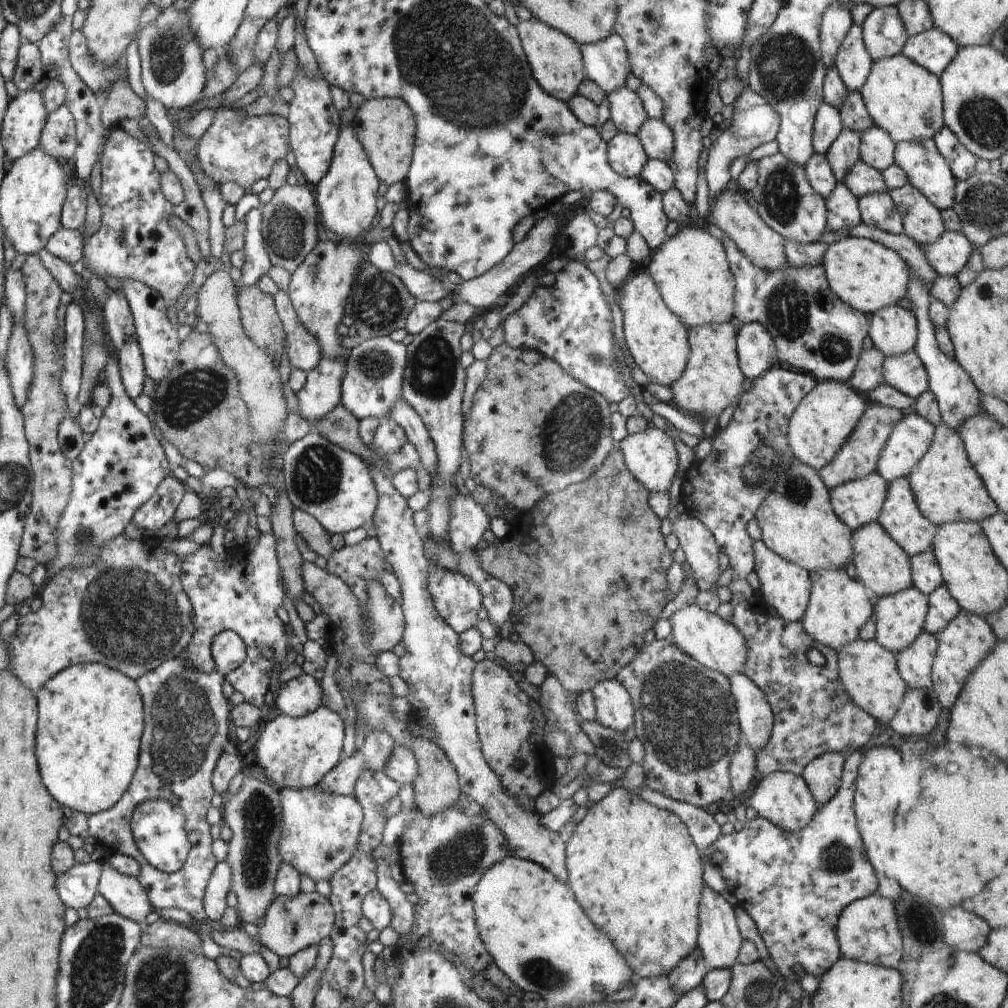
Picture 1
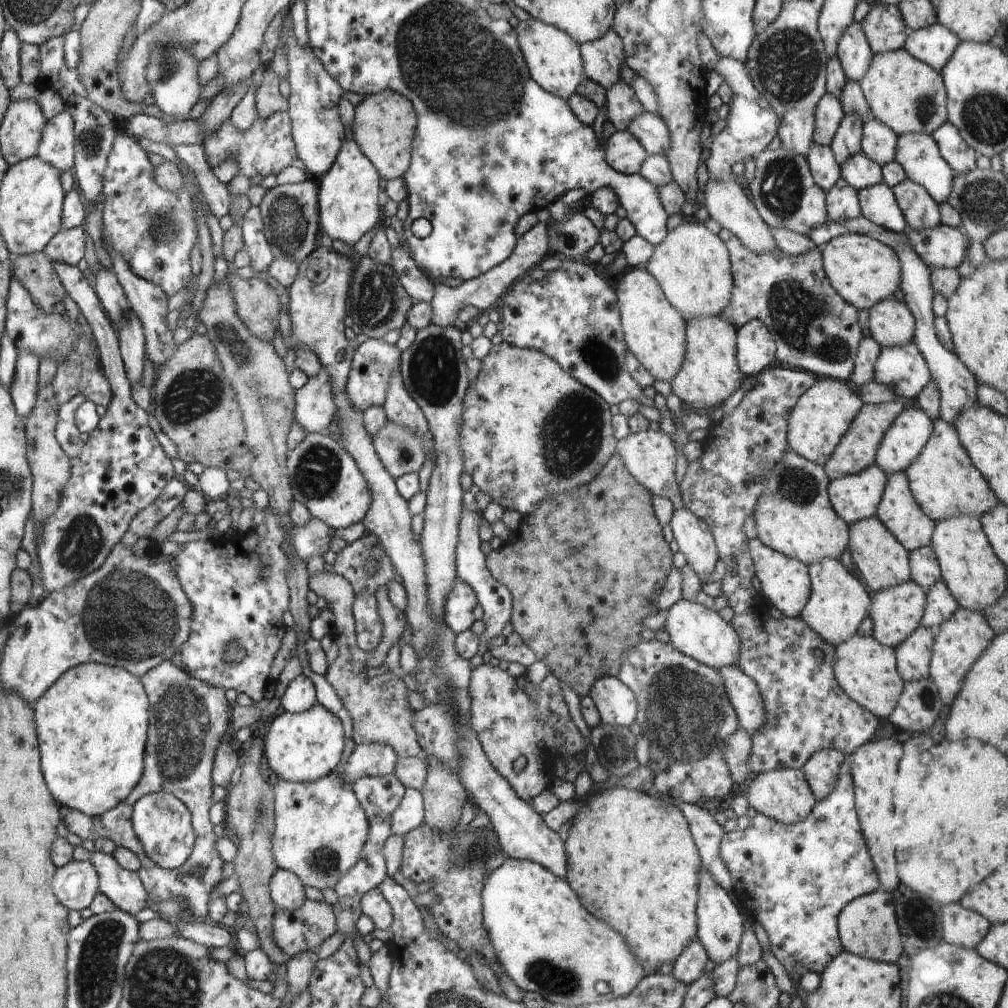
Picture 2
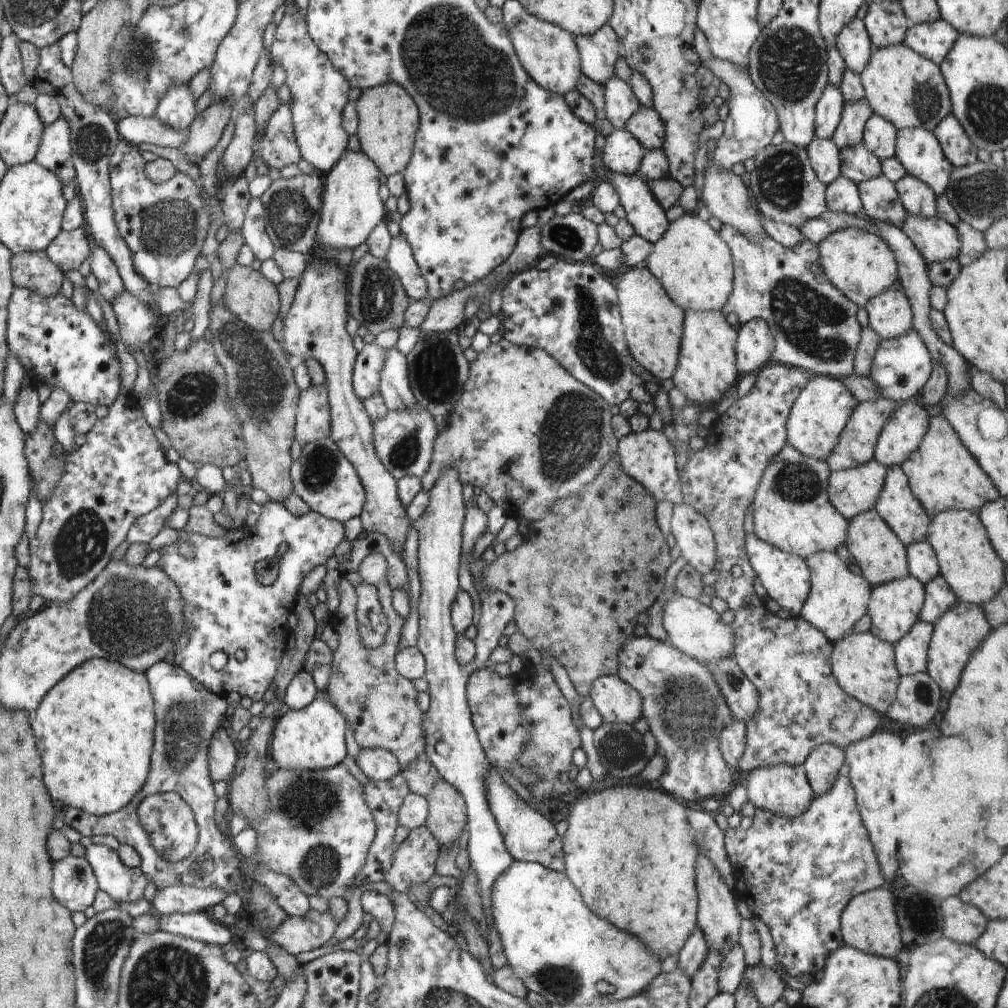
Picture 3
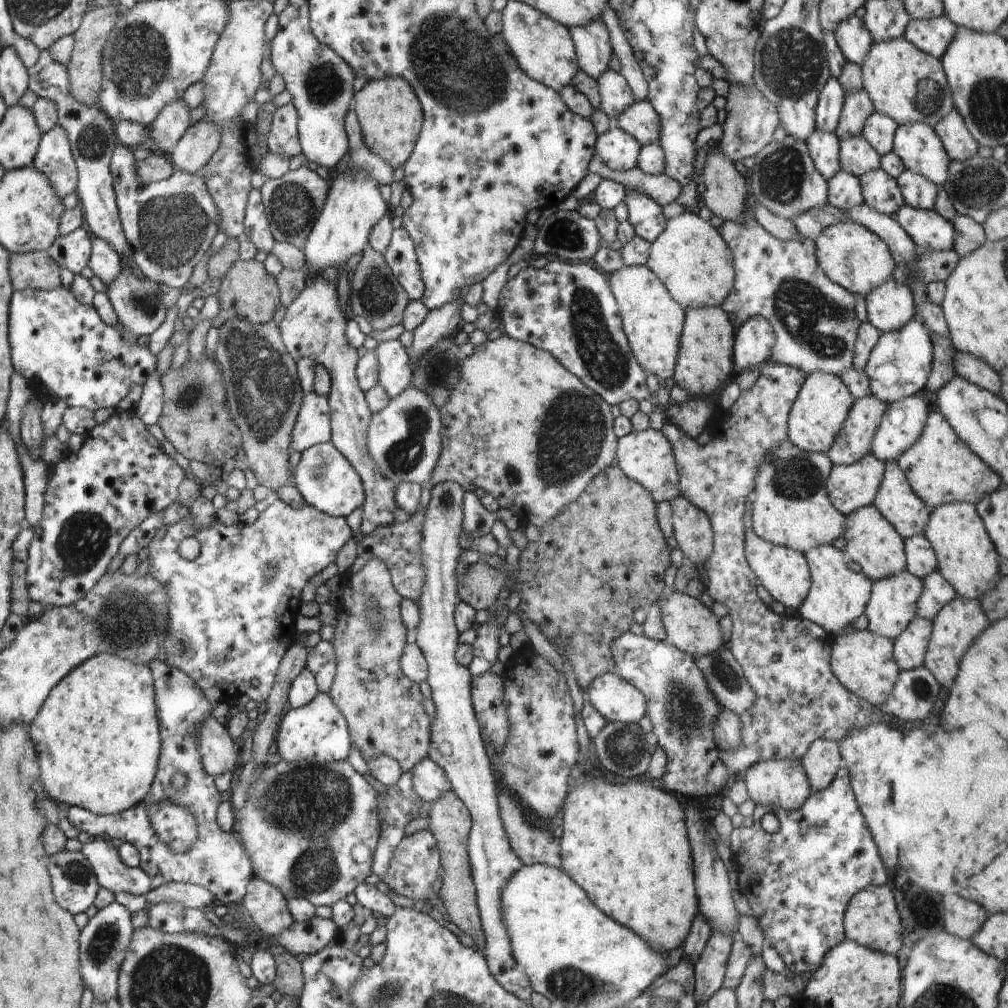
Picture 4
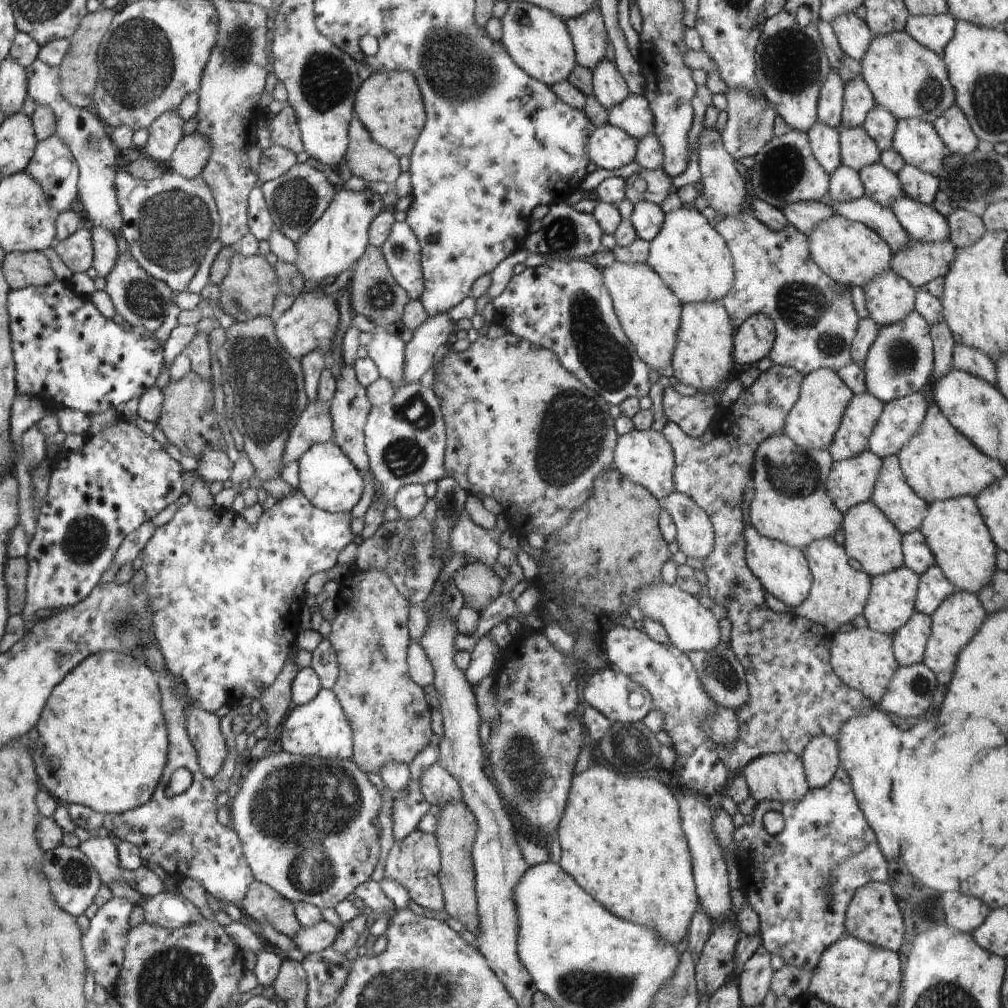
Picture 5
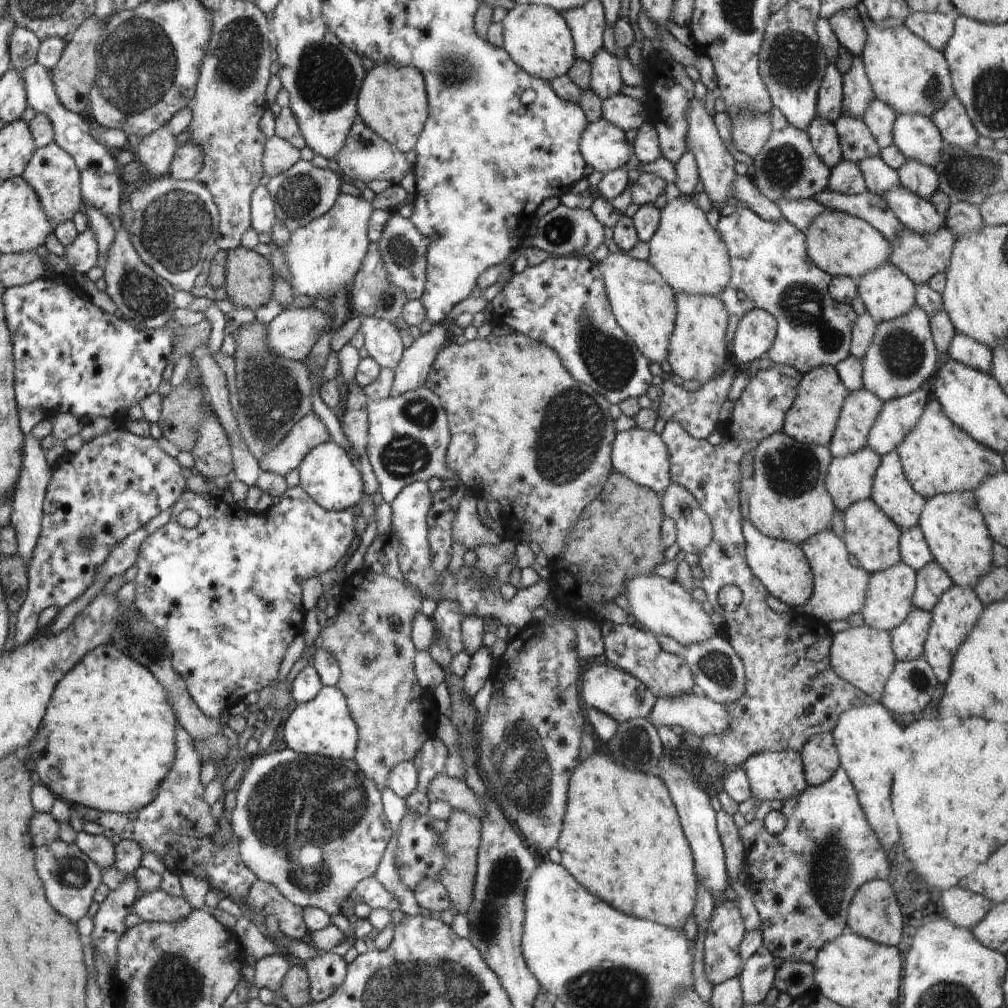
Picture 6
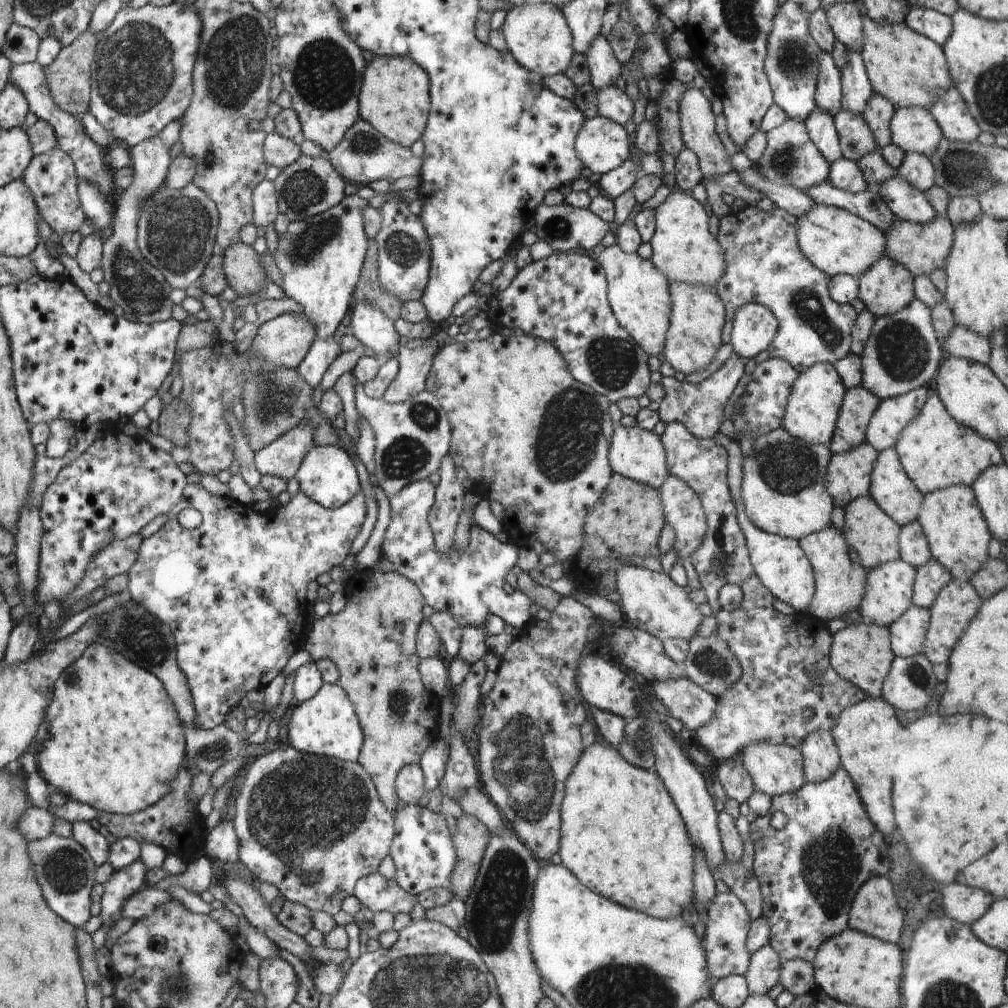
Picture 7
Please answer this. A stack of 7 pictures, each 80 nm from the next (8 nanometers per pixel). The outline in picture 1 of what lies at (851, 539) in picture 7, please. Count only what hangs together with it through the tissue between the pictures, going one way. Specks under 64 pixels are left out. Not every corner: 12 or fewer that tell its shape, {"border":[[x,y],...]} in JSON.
{"border":[[876,521],[852,533],[858,580],[878,598],[913,586],[911,557]]}

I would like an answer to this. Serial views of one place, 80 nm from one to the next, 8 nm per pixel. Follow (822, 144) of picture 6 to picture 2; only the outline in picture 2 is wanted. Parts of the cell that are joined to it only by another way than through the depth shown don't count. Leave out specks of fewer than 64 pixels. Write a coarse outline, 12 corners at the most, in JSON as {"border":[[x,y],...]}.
{"border":[[812,143],[806,156],[827,193],[841,177],[830,147]]}

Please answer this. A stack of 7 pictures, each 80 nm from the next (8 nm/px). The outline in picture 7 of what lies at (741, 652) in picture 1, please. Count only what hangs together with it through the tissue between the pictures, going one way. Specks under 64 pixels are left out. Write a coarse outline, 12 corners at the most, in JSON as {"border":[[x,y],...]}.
{"border":[[615,565],[620,608],[661,641],[690,642],[704,616],[664,572]]}

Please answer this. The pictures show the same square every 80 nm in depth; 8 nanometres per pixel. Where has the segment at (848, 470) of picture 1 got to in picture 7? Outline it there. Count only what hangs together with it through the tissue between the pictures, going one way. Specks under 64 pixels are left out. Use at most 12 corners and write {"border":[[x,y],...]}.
{"border":[[846,389],[829,444],[844,454],[865,442],[880,399]]}

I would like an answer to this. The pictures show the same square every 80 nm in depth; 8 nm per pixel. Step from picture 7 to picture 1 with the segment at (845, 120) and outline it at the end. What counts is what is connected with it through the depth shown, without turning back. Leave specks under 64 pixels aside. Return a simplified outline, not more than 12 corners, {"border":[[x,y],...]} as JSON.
{"border":[[860,160],[843,183],[856,198],[889,192],[883,174]]}

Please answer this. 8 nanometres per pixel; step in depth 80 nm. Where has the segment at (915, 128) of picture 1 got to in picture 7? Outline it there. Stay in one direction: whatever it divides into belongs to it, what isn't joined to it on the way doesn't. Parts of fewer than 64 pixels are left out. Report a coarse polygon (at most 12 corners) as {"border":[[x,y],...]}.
{"border":[[863,22],[874,94],[929,111],[951,85],[942,47],[905,22]]}

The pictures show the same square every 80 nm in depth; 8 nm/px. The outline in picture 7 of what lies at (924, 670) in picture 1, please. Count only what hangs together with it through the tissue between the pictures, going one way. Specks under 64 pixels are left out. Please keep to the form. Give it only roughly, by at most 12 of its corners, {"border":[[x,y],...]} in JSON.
{"border":[[911,604],[889,626],[896,657],[923,654],[929,609]]}

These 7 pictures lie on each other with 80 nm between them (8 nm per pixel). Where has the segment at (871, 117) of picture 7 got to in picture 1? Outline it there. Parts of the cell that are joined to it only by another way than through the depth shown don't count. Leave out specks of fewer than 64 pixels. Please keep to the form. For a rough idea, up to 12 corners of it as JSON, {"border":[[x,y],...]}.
{"border":[[876,126],[860,137],[859,160],[886,170],[895,142]]}

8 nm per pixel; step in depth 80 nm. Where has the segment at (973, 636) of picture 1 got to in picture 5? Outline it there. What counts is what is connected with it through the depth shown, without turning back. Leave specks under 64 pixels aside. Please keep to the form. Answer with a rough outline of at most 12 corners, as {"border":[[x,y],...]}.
{"border":[[956,590],[931,614],[923,663],[949,684],[987,617]]}

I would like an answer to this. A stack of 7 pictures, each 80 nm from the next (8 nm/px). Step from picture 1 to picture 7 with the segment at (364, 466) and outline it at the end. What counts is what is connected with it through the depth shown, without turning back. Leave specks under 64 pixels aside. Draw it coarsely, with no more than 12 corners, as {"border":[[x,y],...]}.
{"border":[[314,444],[295,472],[300,491],[329,509],[360,491],[342,447]]}

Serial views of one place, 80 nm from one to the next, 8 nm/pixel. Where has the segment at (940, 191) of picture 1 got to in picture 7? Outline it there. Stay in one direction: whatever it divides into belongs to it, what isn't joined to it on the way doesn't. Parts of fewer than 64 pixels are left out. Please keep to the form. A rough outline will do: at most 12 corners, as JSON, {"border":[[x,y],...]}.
{"border":[[895,109],[899,149],[928,158],[944,136],[932,113]]}

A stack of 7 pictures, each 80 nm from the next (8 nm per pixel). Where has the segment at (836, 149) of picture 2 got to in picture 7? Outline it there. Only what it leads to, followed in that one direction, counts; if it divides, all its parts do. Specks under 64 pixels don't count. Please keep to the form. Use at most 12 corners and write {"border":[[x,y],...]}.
{"border":[[847,50],[841,108],[862,112],[874,94],[861,53]]}

